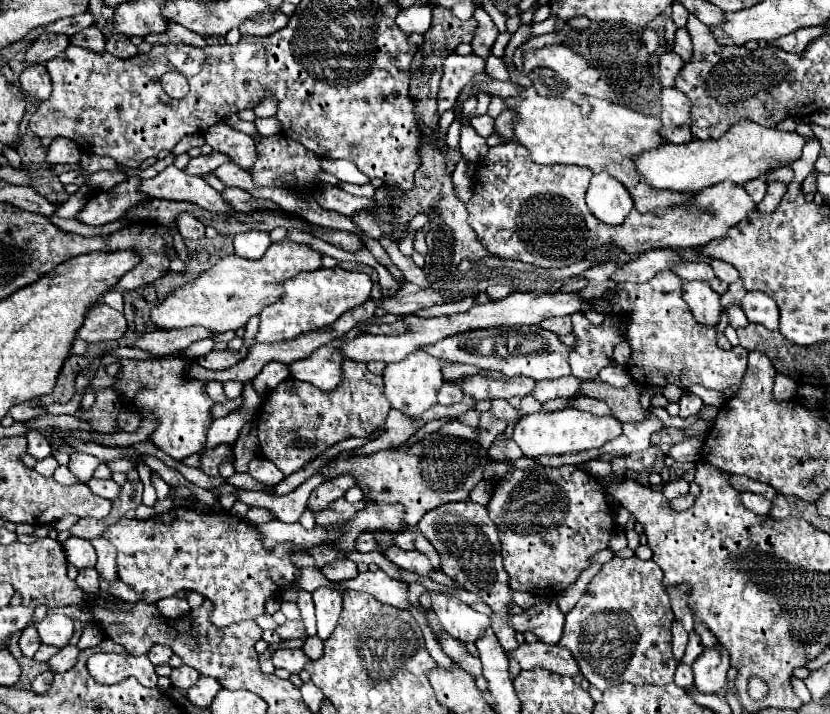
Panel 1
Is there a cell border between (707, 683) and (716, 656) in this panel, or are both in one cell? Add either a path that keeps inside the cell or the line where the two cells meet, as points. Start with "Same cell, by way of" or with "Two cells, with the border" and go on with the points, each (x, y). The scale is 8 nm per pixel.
Same cell, by way of (701, 674)

